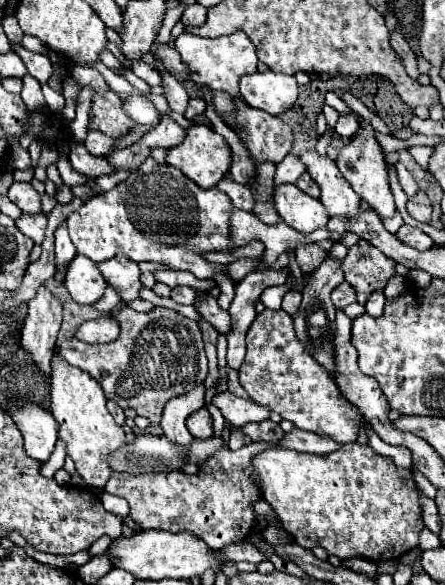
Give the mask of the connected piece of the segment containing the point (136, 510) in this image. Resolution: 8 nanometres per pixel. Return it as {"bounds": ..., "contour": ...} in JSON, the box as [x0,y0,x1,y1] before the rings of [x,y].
{"bounds":[106,443,272,549],"contour":[[[252,443],[238,451],[220,449],[212,453],[204,464],[204,470],[196,475],[186,475],[182,471],[170,473],[112,473],[106,483],[106,491],[124,497],[130,503],[130,517],[140,531],[160,529],[160,531],[192,531],[198,533],[212,549],[222,549],[226,545],[238,543],[252,533],[254,509],[252,503],[260,499],[260,487],[252,479],[252,457],[272,443]]]}

